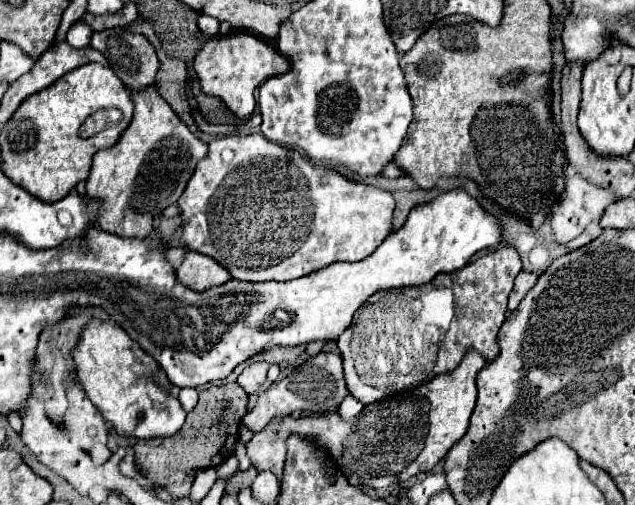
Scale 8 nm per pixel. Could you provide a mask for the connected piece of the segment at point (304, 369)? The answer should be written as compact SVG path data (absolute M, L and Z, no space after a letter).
M319 353L309 361L305 361L301 367L297 367L291 375L277 381L273 387L261 391L257 405L245 415L243 425L251 433L259 433L267 427L267 423L275 415L287 415L287 413L293 413L295 409L307 411L307 413L325 413L325 411L337 409L345 393L347 393L347 385L343 377L341 357L335 353Z

